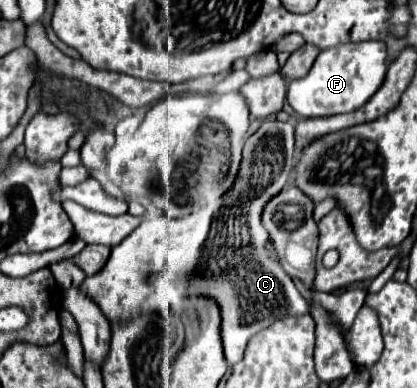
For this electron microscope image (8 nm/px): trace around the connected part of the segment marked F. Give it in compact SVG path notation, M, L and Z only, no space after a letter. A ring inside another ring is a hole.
M382 40L346 43L320 51L308 75L288 85L288 105L302 117L326 117L360 109L382 85L386 75L386 44Z

